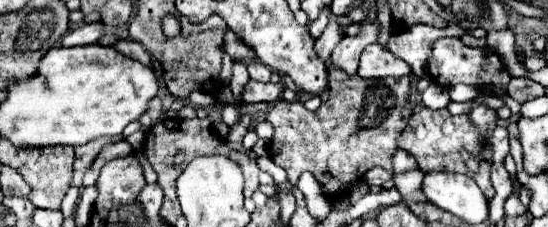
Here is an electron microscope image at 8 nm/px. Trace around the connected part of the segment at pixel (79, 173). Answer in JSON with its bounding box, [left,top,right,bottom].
[72,134,125,187]

